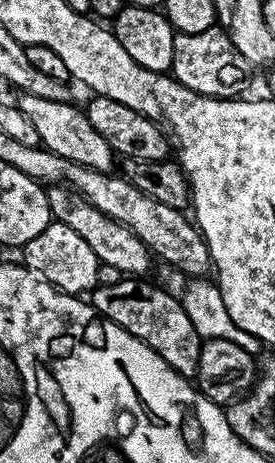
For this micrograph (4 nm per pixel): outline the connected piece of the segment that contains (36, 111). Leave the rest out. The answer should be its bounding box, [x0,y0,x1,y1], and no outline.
[18,92,114,172]

